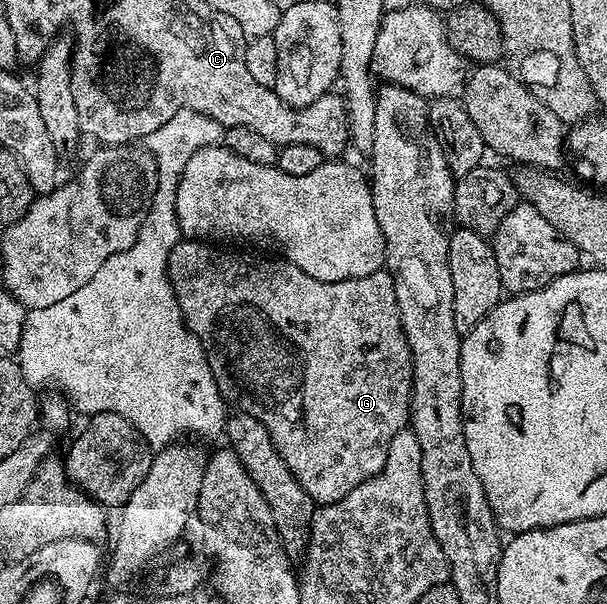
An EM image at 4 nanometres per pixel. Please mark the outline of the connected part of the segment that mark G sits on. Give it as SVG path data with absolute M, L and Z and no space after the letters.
M181 241L177 243L176 248L172 250L168 258L168 280L174 289L174 297L178 301L178 309L182 313L184 323L190 329L190 333L194 333L194 337L198 337L198 341L206 353L206 361L210 365L210 373L218 385L221 397L224 398L225 404L232 406L233 403L233 408L236 411L244 411L250 417L262 421L262 425L266 425L266 433L270 433L270 441L274 441L274 449L278 449L282 461L286 461L286 469L290 469L290 473L294 473L298 485L302 485L302 489L306 489L306 493L312 498L313 504L323 505L333 503L334 501L342 501L342 497L346 497L346 493L358 489L358 485L362 485L384 468L388 450L390 449L390 441L394 441L394 437L399 431L405 430L410 423L410 412L412 409L412 354L410 353L410 345L406 341L406 333L402 329L402 317L396 304L396 290L394 289L392 272L387 269L381 269L370 273L366 277L354 277L346 281L318 281L318 277L310 277L310 273L302 273L302 269L298 269L298 265L294 265L290 260L283 257L259 259L256 255L243 255L240 251L219 251L218 248L211 246L216 245L208 241Z

